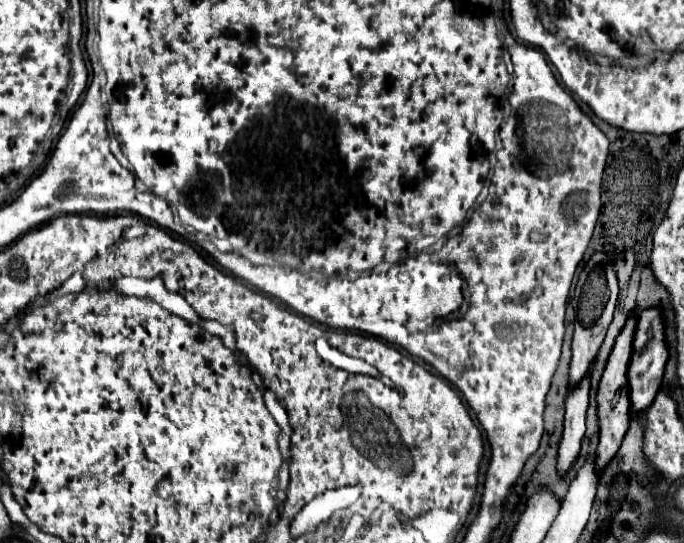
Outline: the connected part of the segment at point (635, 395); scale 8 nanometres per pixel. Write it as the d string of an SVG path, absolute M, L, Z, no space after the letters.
M648 308L642 314L638 314L638 324L634 332L634 342L632 342L632 358L628 366L628 398L630 398L630 414L638 414L646 410L652 402L654 396L660 390L662 384L662 374L664 366L668 360L668 348L664 342L664 324L658 308Z

